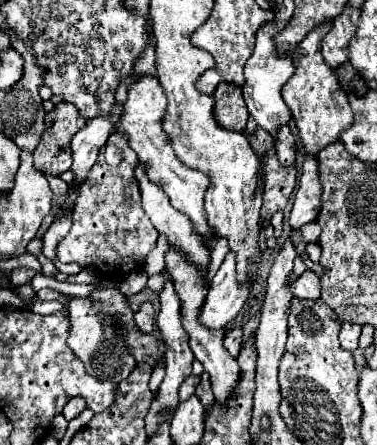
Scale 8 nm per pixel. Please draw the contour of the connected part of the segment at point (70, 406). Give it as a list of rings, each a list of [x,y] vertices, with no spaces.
[[[73,398],[73,400],[67,402],[67,406],[65,406],[65,410],[63,410],[63,416],[65,416],[65,420],[73,420],[73,418],[77,418],[83,410],[85,410],[85,400],[83,400],[83,398]]]

